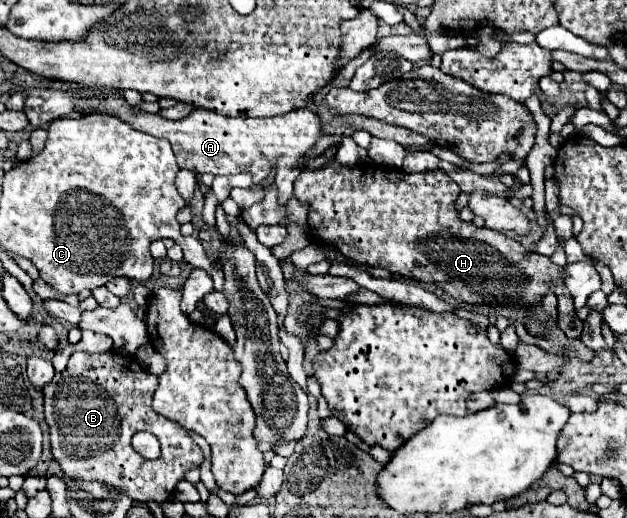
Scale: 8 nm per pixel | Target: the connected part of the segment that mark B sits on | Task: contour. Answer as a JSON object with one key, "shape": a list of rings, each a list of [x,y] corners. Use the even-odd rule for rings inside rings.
{"shape":[[[74,352],[68,368],[46,386],[44,410],[50,426],[52,456],[64,474],[76,480],[98,480],[116,486],[134,502],[164,502],[170,498],[176,482],[184,474],[202,464],[202,450],[178,424],[154,414],[152,396],[158,378],[146,370],[136,358],[122,354],[86,354]],[[136,432],[150,432],[158,438],[162,452],[158,460],[142,458],[130,444]]]}

